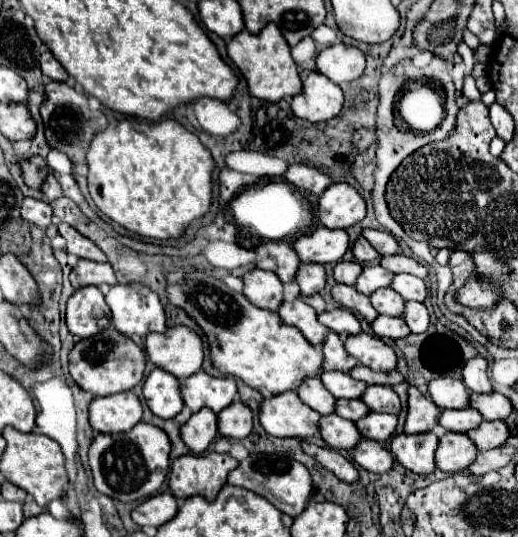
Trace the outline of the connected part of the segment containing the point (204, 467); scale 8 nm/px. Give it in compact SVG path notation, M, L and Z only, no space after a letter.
M203 453L181 455L173 461L169 487L175 497L201 495L215 499L221 487L227 483L227 475L239 465L229 453Z

